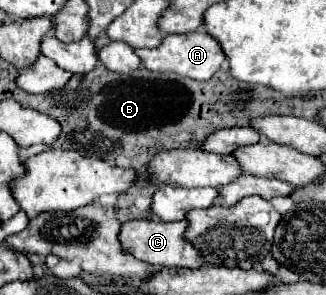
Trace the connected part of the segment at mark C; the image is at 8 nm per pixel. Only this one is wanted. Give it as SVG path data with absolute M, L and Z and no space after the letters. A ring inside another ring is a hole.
M130 220L122 224L118 240L124 252L138 256L138 260L154 266L168 266L168 268L200 268L202 256L194 250L192 244L182 240L186 222L152 222L152 220Z

